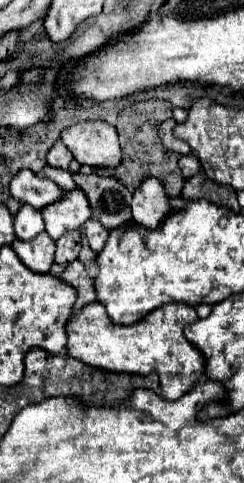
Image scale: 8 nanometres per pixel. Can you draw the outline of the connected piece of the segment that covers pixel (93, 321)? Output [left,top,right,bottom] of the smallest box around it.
[66,302,204,400]

